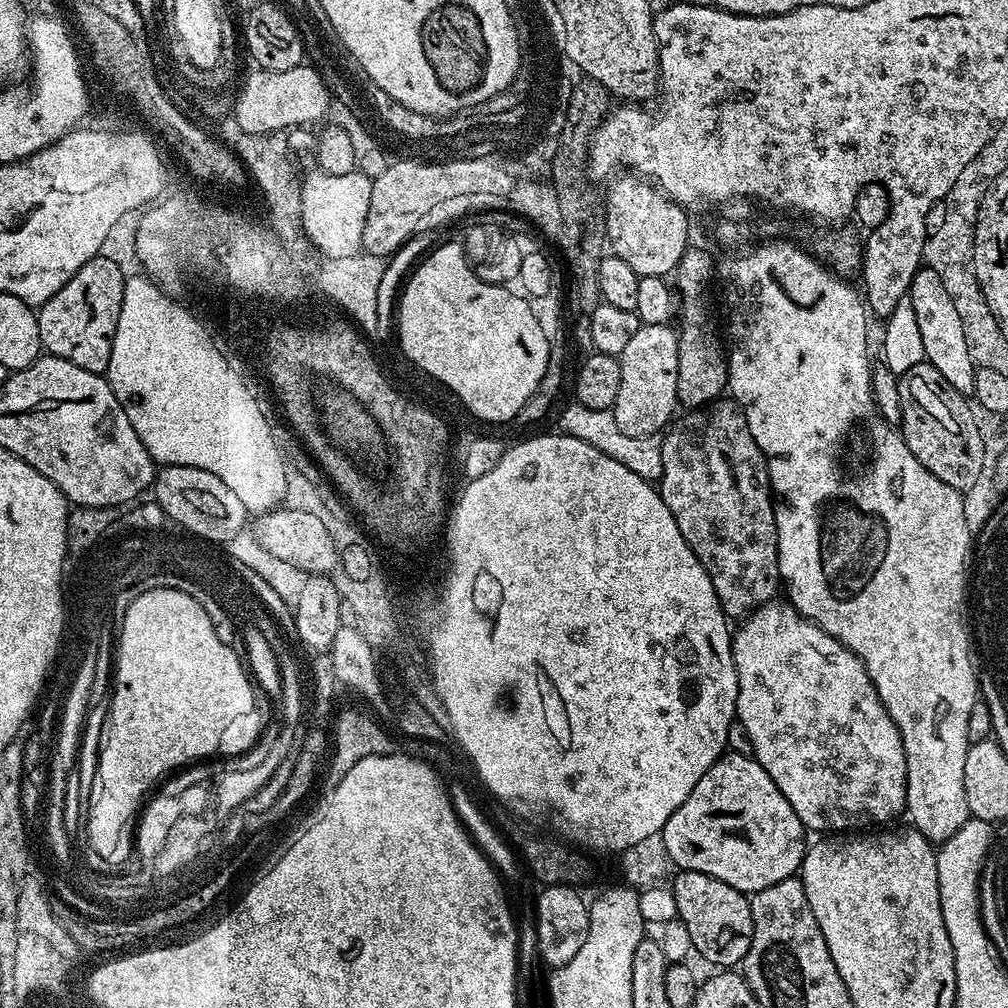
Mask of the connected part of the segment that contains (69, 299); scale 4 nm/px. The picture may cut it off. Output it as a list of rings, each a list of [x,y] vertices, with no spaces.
[[[103,258],[86,262],[54,298],[39,305],[40,342],[45,353],[74,362],[82,370],[107,373],[124,293],[126,272],[122,268]]]

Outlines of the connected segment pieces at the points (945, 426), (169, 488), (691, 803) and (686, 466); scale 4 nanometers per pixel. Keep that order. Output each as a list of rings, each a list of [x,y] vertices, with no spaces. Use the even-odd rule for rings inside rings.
[[[927,362],[910,366],[910,370],[903,372],[898,379],[898,394],[902,398],[902,418],[898,428],[906,446],[910,446],[910,454],[914,454],[914,458],[918,458],[918,462],[922,462],[922,466],[926,466],[930,474],[934,474],[934,478],[942,478],[946,486],[956,488],[961,494],[967,492],[974,486],[974,482],[978,482],[978,474],[982,474],[985,465],[984,436],[980,433],[977,413],[972,413],[973,405],[969,397],[954,390],[954,386],[950,386],[950,382],[942,378],[940,371]]]
[[[170,464],[161,467],[157,471],[154,481],[154,498],[164,498],[164,501],[162,501],[164,505],[168,505],[166,500],[172,498],[172,517],[183,520],[184,524],[191,525],[191,528],[195,528],[198,533],[215,542],[227,542],[235,536],[241,535],[244,532],[244,519],[250,516],[250,512],[244,506],[242,499],[234,491],[230,490],[230,487],[226,486],[221,478],[208,473],[206,470],[191,468],[190,466]]]
[[[731,750],[725,751],[716,759],[714,766],[698,778],[698,786],[694,786],[686,802],[670,814],[663,831],[666,848],[677,869],[710,874],[710,878],[718,878],[726,882],[726,886],[734,886],[734,890],[745,894],[761,892],[766,890],[766,886],[774,886],[774,882],[796,876],[804,862],[804,835],[804,824],[798,814],[794,814],[790,802],[786,802],[782,790],[774,786],[770,774],[766,774],[766,770],[762,770],[752,756],[743,756]]]
[[[717,398],[703,408],[693,408],[683,414],[685,416],[681,415],[662,436],[662,474],[658,491],[670,514],[674,514],[674,522],[678,522],[678,530],[682,530],[682,538],[686,538],[698,562],[702,562],[706,574],[710,574],[714,594],[718,594],[725,616],[743,618],[752,609],[769,603],[782,588],[776,509],[772,486],[768,482],[768,459],[762,454],[758,442],[754,442],[744,409],[735,400]]]

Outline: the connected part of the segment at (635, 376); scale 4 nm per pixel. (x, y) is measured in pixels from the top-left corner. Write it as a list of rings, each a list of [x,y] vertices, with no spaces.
[[[641,324],[638,334],[630,338],[626,350],[622,350],[618,357],[622,370],[622,386],[618,386],[618,398],[611,411],[614,420],[626,434],[653,437],[667,429],[670,421],[677,415],[679,341],[675,327],[666,324]]]

